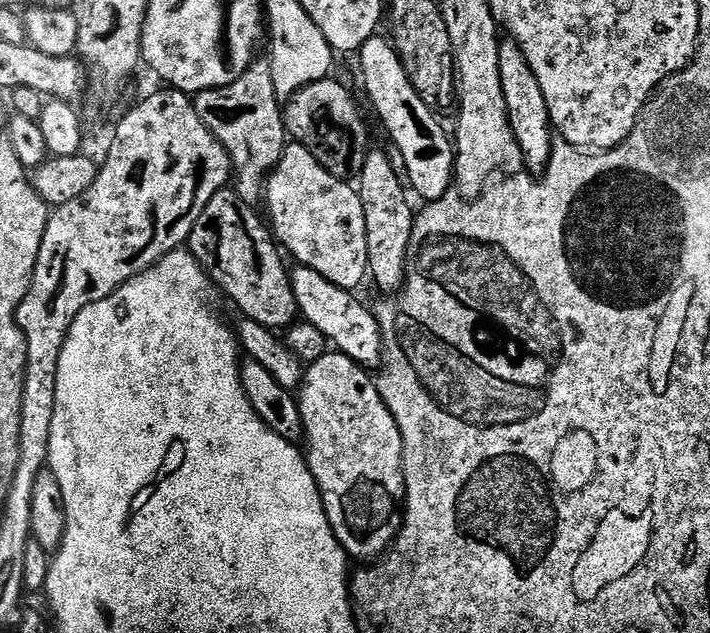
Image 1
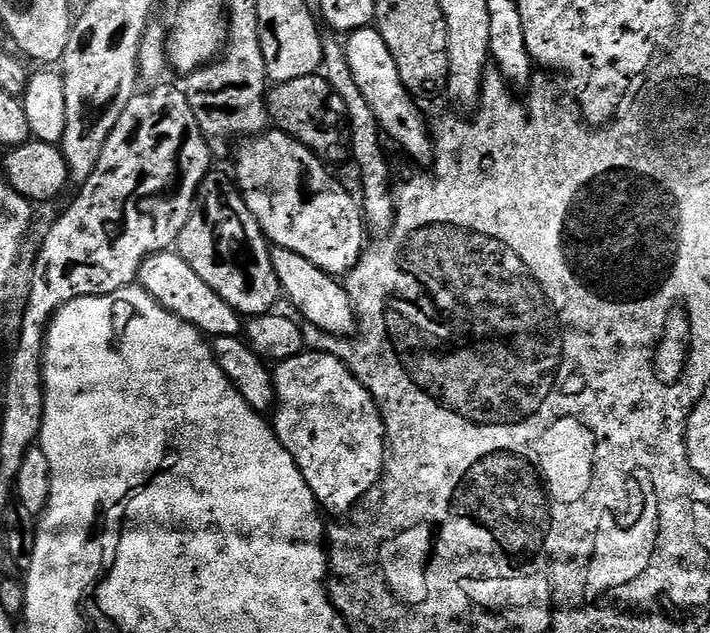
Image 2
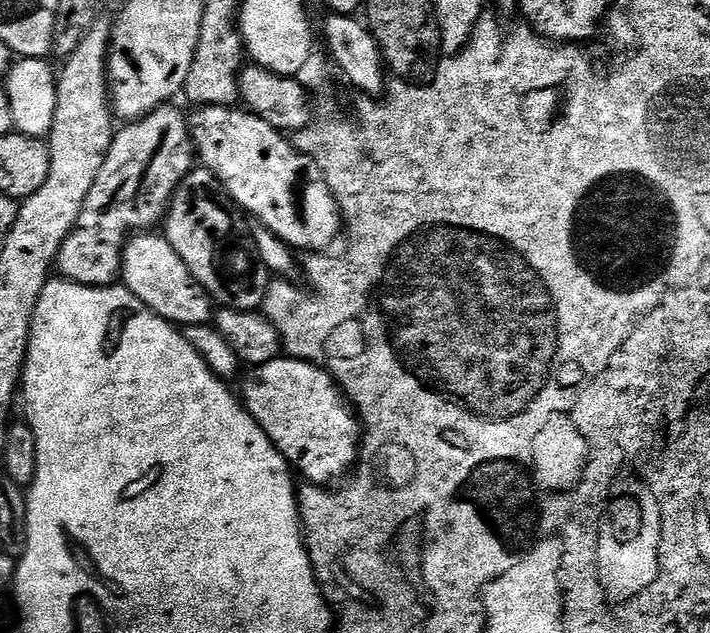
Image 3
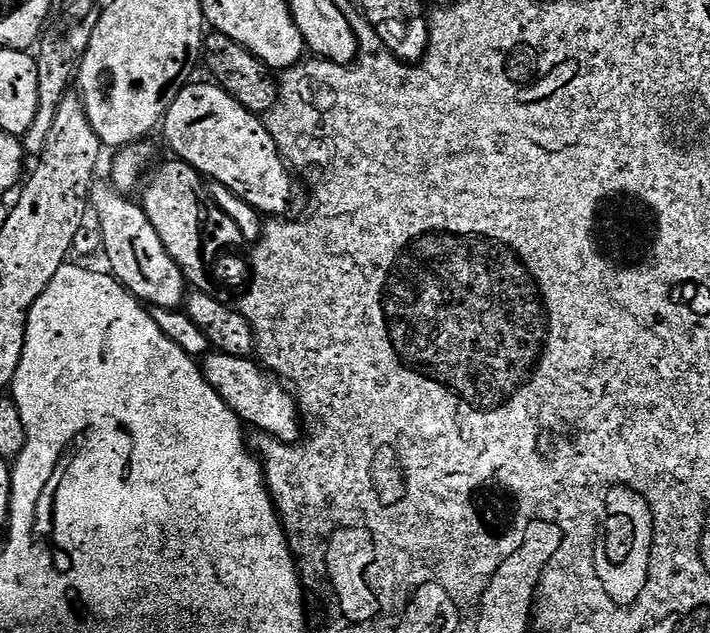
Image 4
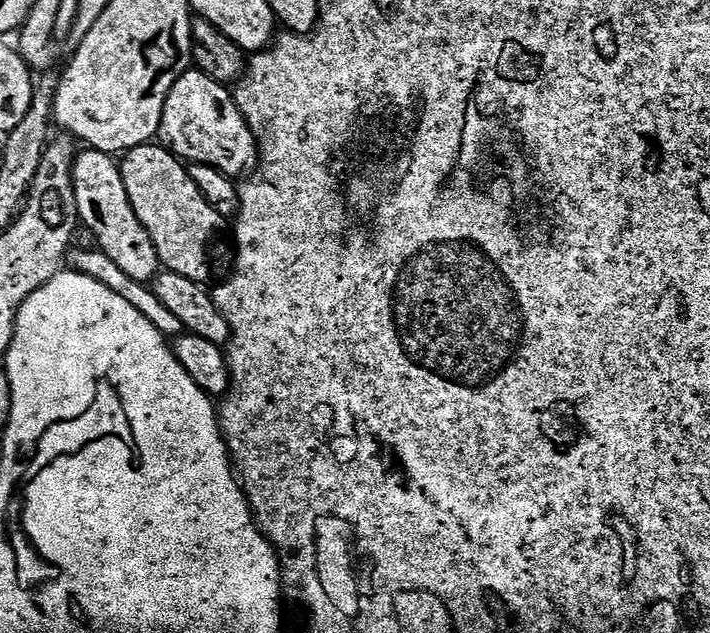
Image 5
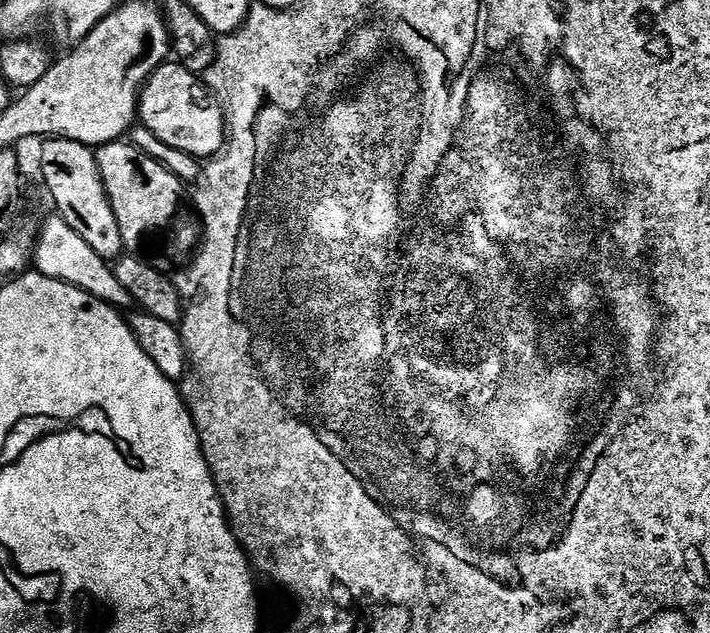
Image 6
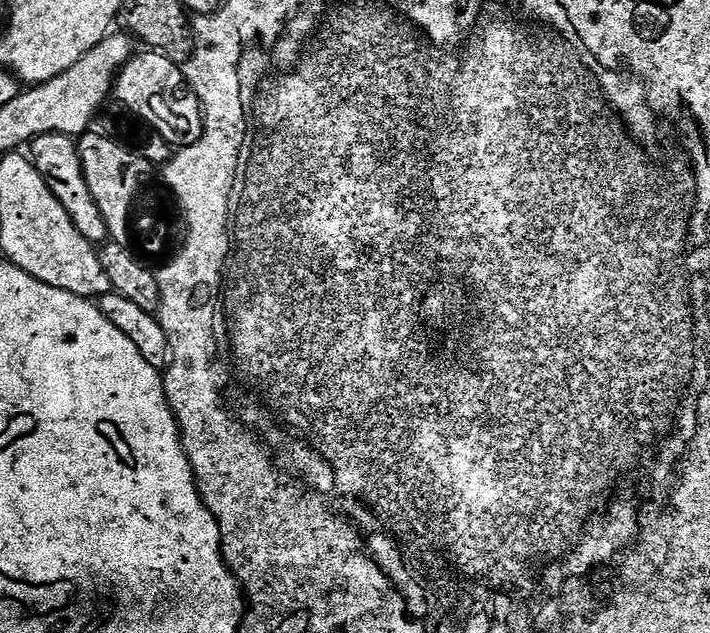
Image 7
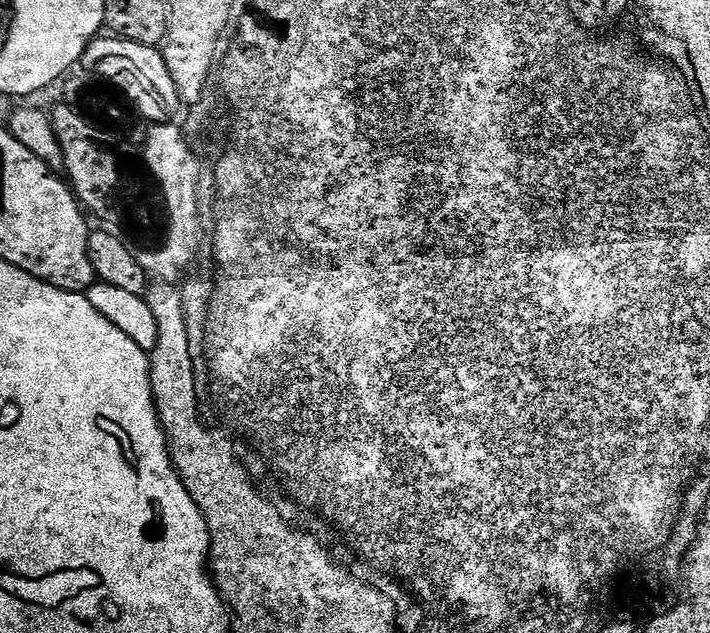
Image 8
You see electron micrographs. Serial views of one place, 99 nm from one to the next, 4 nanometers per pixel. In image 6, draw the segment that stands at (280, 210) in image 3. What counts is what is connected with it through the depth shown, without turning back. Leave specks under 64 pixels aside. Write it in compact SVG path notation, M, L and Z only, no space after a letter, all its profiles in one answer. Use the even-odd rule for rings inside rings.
M165 62L152 73L148 83L140 94L138 120L145 124L155 139L166 142L166 146L174 146L174 150L182 150L197 158L215 158L223 153L226 147L226 113L219 100L209 95L208 85L197 73L185 68L179 62Z

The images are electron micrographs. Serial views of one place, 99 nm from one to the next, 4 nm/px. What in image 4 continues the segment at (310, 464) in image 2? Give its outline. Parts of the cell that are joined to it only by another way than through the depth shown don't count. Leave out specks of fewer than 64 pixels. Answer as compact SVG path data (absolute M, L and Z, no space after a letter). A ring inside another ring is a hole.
M215 350L209 351L208 355L203 357L202 367L206 382L210 382L210 386L214 386L218 398L222 398L226 402L226 406L230 406L230 410L234 410L234 414L239 416L245 425L251 426L253 424L254 427L260 428L256 430L259 430L263 435L274 437L281 444L295 444L301 439L302 417L300 409L296 403L295 395L285 387L279 376L265 370L255 359L247 356L231 356Z

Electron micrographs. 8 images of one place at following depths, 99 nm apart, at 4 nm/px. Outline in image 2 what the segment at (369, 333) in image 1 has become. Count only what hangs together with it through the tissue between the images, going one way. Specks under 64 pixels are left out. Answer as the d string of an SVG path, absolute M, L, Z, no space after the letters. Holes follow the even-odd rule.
M273 247L272 261L274 274L278 274L280 291L314 328L321 328L332 336L352 338L358 332L358 317L350 302L350 294L337 277L324 272L310 258L302 258L302 254L294 254L294 250Z

